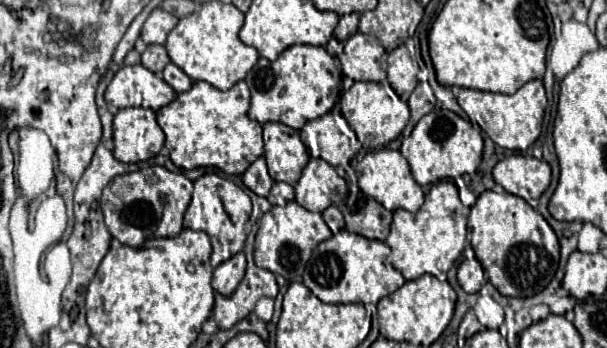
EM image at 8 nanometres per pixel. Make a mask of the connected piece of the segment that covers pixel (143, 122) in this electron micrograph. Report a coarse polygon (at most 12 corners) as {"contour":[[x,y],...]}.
{"contour":[[120,109],[114,157],[142,163],[160,153],[164,131],[152,109]]}

